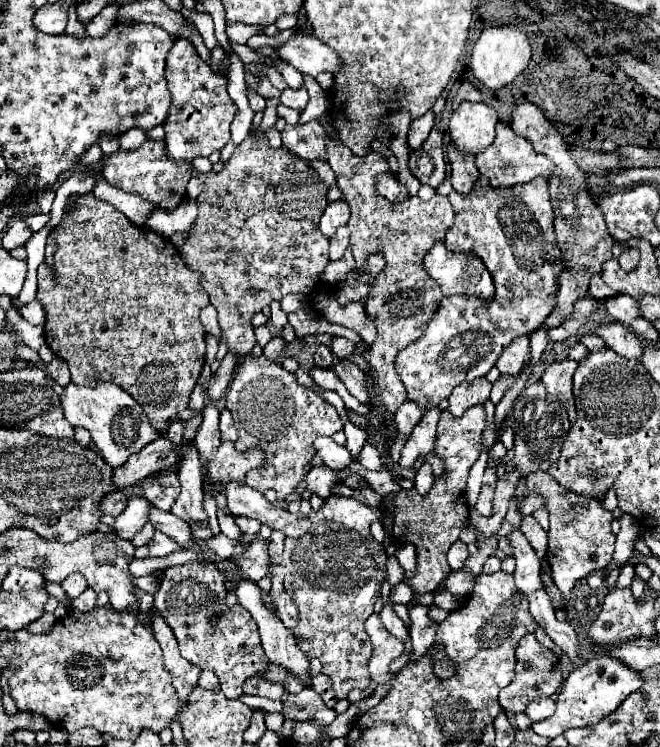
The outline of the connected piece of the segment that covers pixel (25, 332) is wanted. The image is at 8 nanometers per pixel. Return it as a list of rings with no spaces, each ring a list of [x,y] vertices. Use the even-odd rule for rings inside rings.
[[[9,309],[5,313],[5,325],[11,327],[29,349],[37,351],[43,345],[43,325],[27,323],[17,309]]]

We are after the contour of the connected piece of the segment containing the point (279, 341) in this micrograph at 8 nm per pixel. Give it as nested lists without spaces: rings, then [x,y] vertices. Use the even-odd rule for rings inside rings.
[[[277,335],[277,337],[273,337],[273,339],[267,343],[267,347],[263,349],[263,355],[265,355],[267,359],[273,359],[273,361],[275,361],[279,355],[285,353],[287,345],[289,345],[289,343],[287,343],[283,337]]]

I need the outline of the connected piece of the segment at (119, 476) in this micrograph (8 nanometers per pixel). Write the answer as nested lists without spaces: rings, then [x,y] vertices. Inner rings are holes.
[[[157,439],[143,447],[139,455],[131,455],[131,459],[113,471],[111,483],[117,489],[131,487],[145,479],[151,473],[159,473],[161,469],[171,469],[177,461],[177,451],[169,439]]]

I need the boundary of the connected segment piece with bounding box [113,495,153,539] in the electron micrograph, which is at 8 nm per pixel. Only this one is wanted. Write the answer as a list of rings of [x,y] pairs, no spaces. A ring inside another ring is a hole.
[[[129,495],[127,509],[115,517],[115,531],[121,539],[131,539],[145,523],[147,523],[147,511],[151,511],[153,503],[147,503],[139,495]]]

